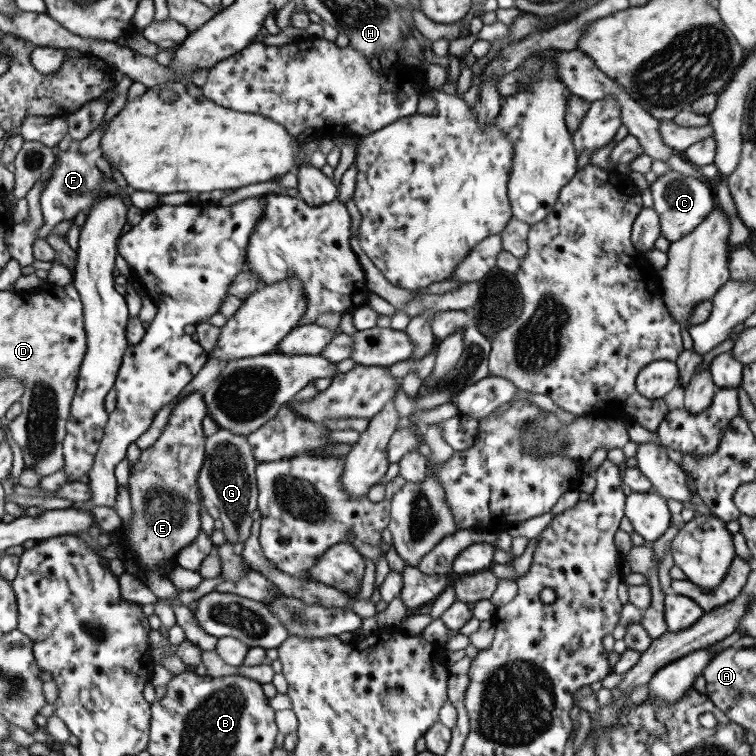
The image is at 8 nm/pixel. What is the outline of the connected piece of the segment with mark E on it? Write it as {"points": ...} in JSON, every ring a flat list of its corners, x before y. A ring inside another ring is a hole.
{"points":[[202,390,190,392,186,395,182,396,182,399,177,399,174,402,174,405,171,407,171,410,169,411,167,422,165,423,165,426,163,427,163,430,161,431,161,434,157,437,157,440,152,444,151,447,146,448,145,450,142,450,139,455,139,460,137,463,133,466,133,474,129,475,128,478,128,485,129,485,129,501,131,502,131,517,130,520,126,523,119,525,117,532,119,532,120,541,119,541,119,548,122,548,123,550,127,550,130,555,130,559,125,560,131,560,133,564,137,568,138,572,157,572,159,576,166,577,168,576,169,572,175,568,175,554,177,554,177,551,179,549,183,549,191,544,197,536,199,536,199,533,201,533,200,528,200,506,199,506,199,500,201,498,201,494,199,494,199,490,197,490,197,487,195,487,196,478,199,472,199,469,202,467,202,462,205,456,205,449,204,449,204,434,202,431,202,424,201,421,203,420,203,417,207,415,207,409,205,406,205,403,202,399]]}

